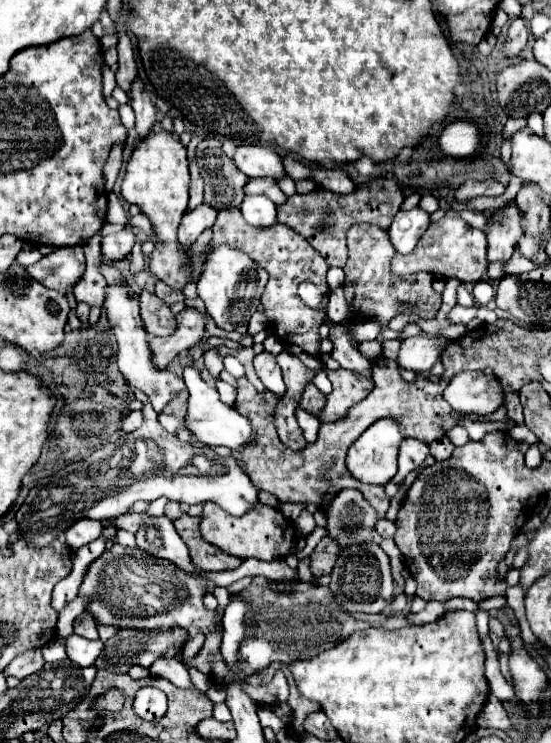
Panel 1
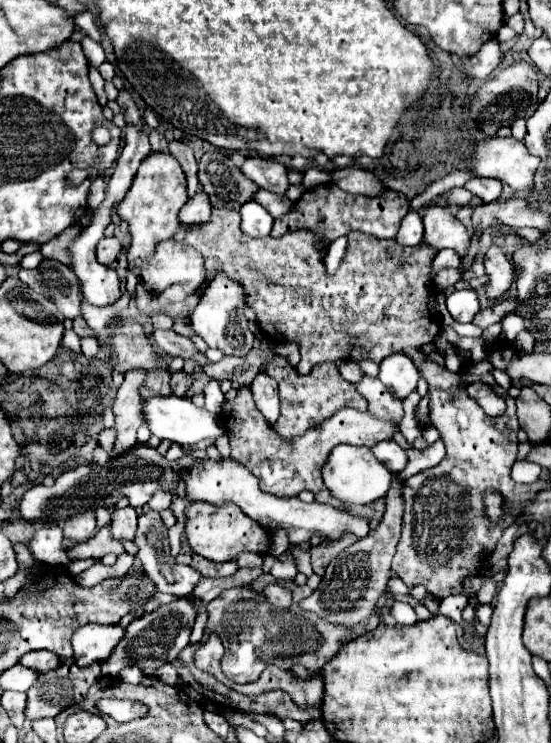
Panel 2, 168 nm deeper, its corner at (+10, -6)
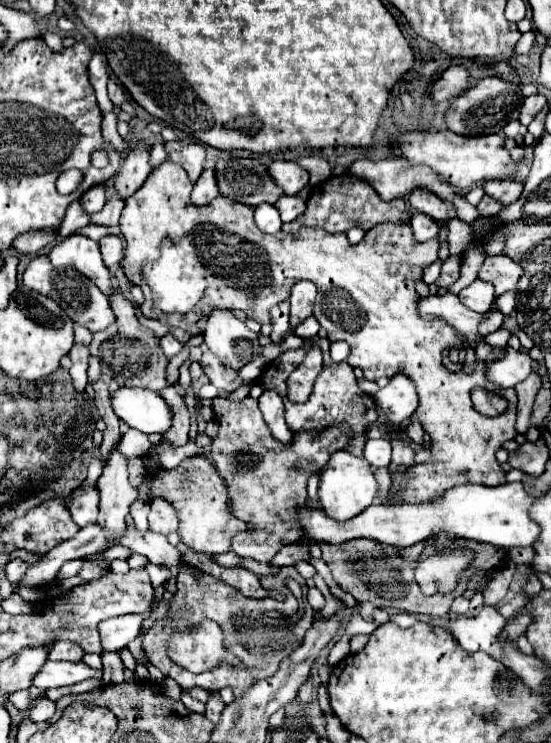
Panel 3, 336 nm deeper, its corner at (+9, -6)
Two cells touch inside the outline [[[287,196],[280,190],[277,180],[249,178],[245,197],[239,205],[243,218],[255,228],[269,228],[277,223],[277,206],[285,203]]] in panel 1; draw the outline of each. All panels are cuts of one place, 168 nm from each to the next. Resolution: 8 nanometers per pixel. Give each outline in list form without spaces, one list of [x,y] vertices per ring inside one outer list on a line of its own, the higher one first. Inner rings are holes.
[[[249,178],[249,184],[245,186],[245,195],[264,195],[277,206],[284,204],[287,200],[277,180],[271,180],[271,178]]]
[[[245,195],[239,208],[245,221],[255,228],[269,228],[277,223],[277,205],[264,195]]]

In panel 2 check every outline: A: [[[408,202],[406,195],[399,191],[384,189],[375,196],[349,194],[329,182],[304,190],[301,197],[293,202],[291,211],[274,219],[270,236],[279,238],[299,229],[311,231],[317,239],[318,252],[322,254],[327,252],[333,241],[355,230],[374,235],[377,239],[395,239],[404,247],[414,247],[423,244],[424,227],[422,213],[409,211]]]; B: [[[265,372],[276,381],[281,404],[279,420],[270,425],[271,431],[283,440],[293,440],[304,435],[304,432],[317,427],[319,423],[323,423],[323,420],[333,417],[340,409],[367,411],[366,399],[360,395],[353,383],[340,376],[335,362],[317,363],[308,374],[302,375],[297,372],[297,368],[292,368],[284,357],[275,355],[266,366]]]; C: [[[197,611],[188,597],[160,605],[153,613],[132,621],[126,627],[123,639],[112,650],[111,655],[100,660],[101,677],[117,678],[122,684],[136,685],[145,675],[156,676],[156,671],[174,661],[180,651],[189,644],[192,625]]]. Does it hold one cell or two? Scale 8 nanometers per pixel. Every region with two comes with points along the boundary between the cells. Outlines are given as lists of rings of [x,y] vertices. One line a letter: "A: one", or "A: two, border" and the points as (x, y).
A: two, border (408, 210), (399, 220), (398, 229), (394, 235), (395, 238)
B: one
C: two, border (145, 674), (137, 666), (128, 665), (117, 674), (117, 677)

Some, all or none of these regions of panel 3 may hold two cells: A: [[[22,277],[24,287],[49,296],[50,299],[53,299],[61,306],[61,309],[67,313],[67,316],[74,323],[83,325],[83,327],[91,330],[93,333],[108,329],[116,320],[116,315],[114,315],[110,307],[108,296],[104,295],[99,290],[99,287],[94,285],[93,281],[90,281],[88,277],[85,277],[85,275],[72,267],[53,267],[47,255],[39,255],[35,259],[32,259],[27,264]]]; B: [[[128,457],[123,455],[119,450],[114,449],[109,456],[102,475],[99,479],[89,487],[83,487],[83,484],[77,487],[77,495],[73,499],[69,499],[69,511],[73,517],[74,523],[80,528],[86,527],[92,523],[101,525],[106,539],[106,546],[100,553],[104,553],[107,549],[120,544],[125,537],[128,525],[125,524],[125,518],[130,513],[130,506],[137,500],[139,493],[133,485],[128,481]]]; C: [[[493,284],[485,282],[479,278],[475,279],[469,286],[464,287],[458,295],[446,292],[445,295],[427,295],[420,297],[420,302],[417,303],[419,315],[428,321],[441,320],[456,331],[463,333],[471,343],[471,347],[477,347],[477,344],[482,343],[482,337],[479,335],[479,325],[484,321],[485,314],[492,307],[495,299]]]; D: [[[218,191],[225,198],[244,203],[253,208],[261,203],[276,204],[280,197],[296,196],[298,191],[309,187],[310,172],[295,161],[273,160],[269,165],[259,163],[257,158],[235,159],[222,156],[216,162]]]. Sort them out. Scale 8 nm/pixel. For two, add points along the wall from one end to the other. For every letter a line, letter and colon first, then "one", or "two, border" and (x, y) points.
A: one
B: two, border (96, 482), (99, 492), (96, 522)
C: two, border (458, 295), (462, 304), (475, 312), (484, 314)
D: two, border (268, 165), (268, 173), (286, 194)

